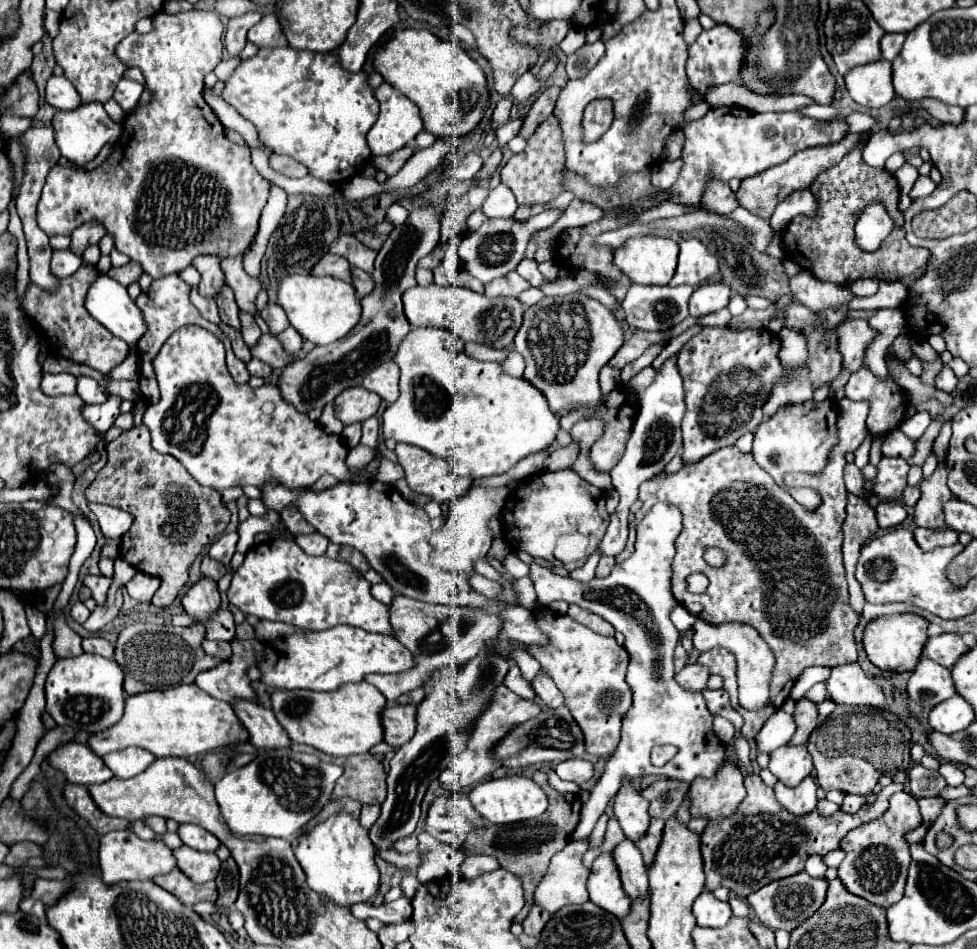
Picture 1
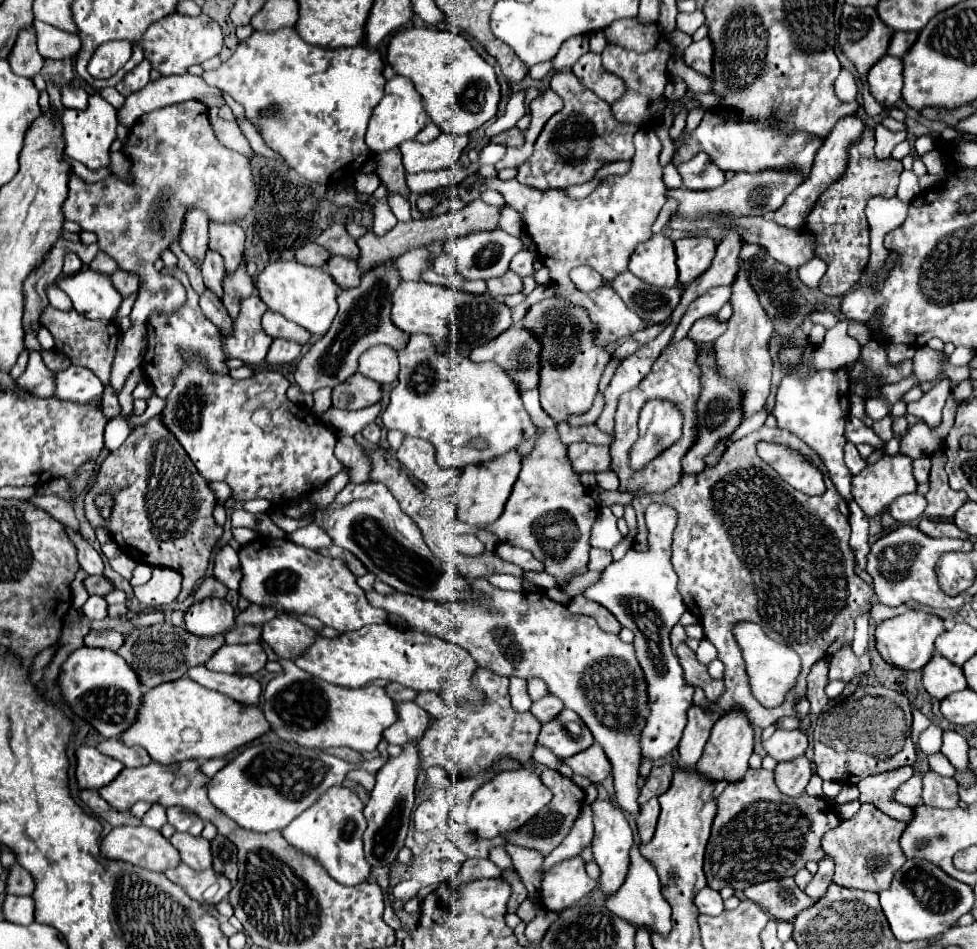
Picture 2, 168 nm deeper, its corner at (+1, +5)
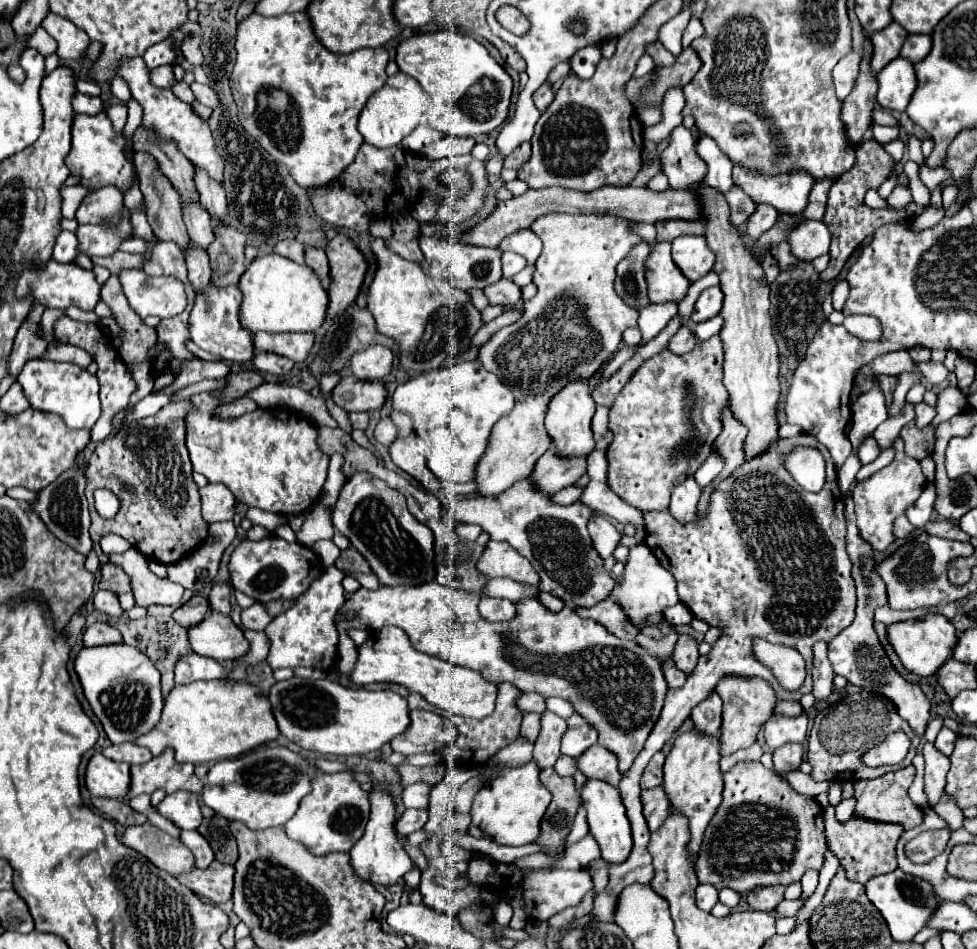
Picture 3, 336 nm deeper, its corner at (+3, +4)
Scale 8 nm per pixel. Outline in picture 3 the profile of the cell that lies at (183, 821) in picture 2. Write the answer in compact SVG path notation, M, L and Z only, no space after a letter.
M174 792L168 794L156 810L172 820L176 826L182 830L196 830L202 822L202 812L200 812L200 796L190 794L190 792Z

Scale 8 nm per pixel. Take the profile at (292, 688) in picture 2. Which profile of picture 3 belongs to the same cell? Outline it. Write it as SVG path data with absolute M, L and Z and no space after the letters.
M334 674L322 680L290 678L276 682L268 694L280 732L304 750L320 754L368 754L380 750L410 724L406 698L392 690L352 690L342 686Z

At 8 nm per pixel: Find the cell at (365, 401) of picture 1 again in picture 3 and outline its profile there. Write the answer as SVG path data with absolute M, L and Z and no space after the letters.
M352 374L344 376L332 392L334 402L346 412L380 410L388 398L388 390L378 380L358 380Z

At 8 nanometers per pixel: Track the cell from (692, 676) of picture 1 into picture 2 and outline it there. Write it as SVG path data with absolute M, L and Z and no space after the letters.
M706 639L700 641L700 647L696 649L696 659L702 663L702 665L710 665L714 659L718 657L716 649L712 647L712 643L708 643Z

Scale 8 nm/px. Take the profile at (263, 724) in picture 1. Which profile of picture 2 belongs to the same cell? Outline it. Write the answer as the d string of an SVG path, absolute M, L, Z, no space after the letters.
M204 665L190 669L188 677L192 677L194 681L198 681L200 685L204 685L208 689L228 695L230 699L238 701L244 707L258 705L258 701L260 701L260 683L254 677L214 673L214 671L208 671Z

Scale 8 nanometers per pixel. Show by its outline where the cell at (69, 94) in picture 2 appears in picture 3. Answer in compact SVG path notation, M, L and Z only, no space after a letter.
M76 94L74 96L74 112L76 114L90 114L90 116L94 116L94 114L100 114L102 110L104 110L104 102L102 102L102 98L100 96L84 96L84 94Z

